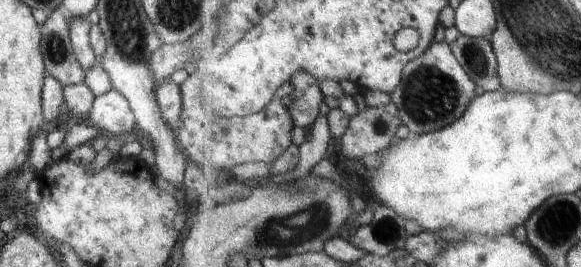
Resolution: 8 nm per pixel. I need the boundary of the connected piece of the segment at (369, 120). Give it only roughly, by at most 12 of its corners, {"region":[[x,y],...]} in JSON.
{"region":[[394,102],[362,104],[342,139],[359,161],[390,151],[402,124]]}

